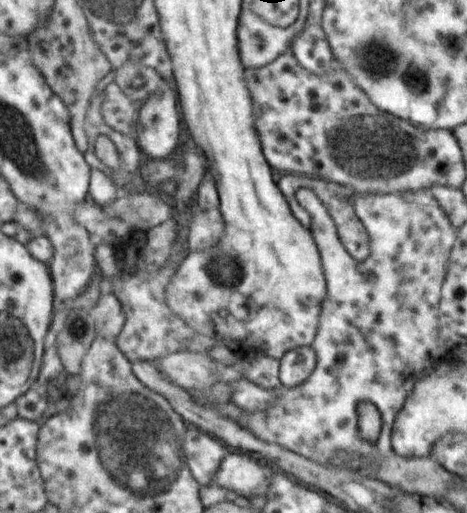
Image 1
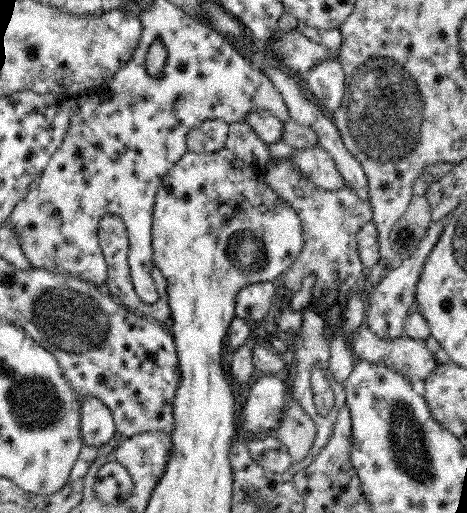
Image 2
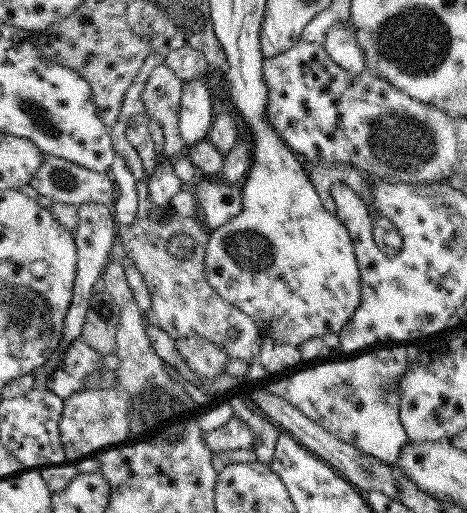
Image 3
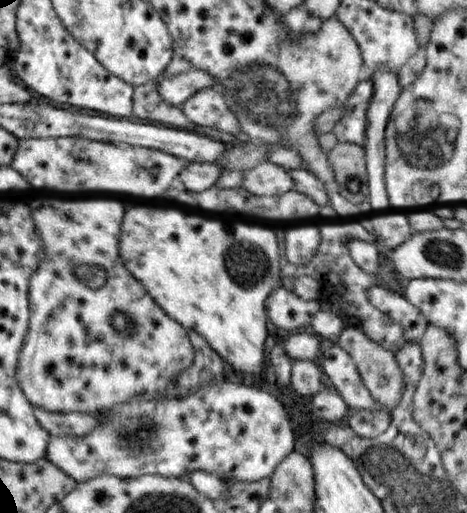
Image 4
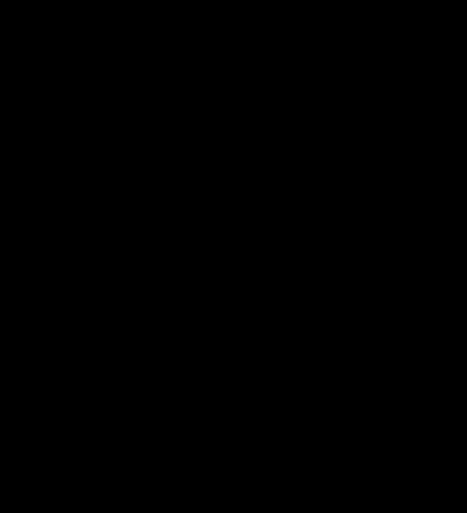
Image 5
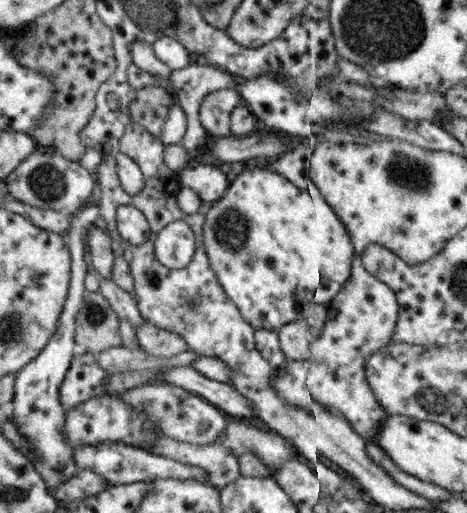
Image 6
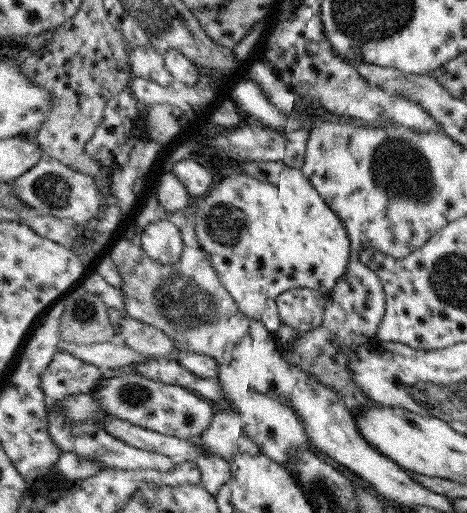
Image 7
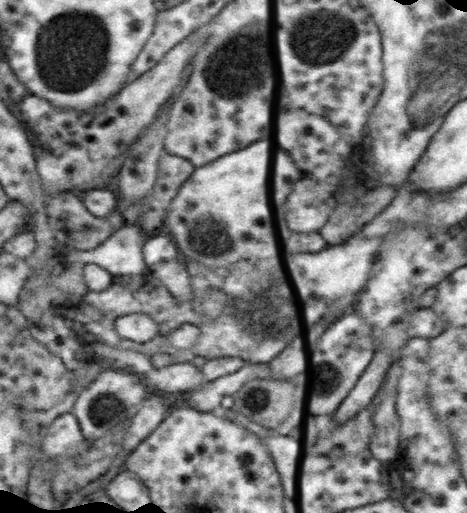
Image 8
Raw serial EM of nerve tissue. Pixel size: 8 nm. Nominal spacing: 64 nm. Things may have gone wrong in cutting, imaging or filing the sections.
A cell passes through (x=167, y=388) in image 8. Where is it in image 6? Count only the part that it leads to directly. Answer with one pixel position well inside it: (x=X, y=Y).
(x=100, y=242)

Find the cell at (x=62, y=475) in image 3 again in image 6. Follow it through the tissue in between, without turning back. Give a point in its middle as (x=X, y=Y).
(x=88, y=483)

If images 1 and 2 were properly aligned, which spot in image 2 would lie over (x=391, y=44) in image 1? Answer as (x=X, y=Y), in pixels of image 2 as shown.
(x=19, y=412)

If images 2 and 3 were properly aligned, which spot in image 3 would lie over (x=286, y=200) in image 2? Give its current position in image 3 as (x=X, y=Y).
(x=230, y=314)

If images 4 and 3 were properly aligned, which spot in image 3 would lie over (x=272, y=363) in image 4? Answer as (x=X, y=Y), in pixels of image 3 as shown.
(x=254, y=154)

